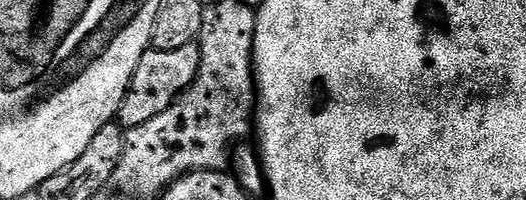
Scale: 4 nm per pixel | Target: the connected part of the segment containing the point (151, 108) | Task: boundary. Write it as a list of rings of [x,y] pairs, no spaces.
[[[189,45],[177,46],[173,51],[154,50],[152,53],[142,55],[117,109],[116,122],[121,122],[122,128],[128,129],[151,121],[151,117],[159,117],[159,113],[163,113],[190,90],[198,70],[198,52]]]

